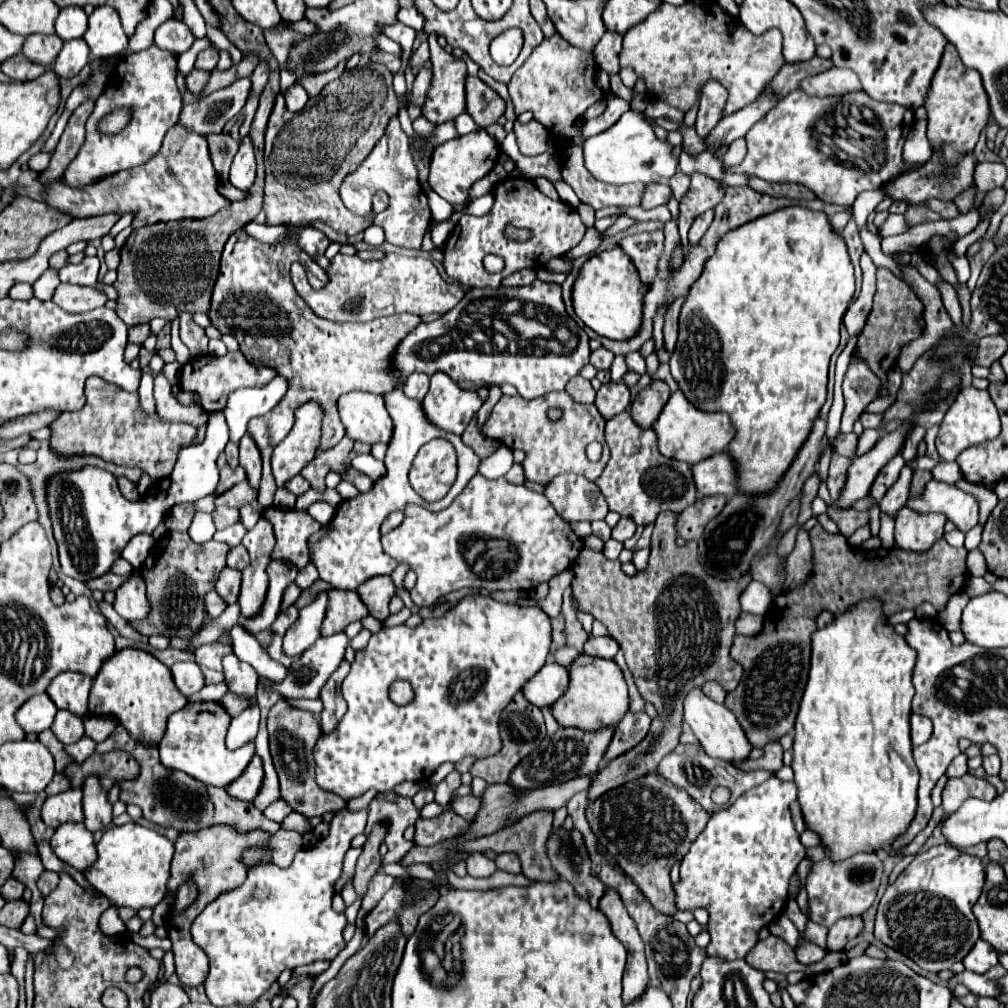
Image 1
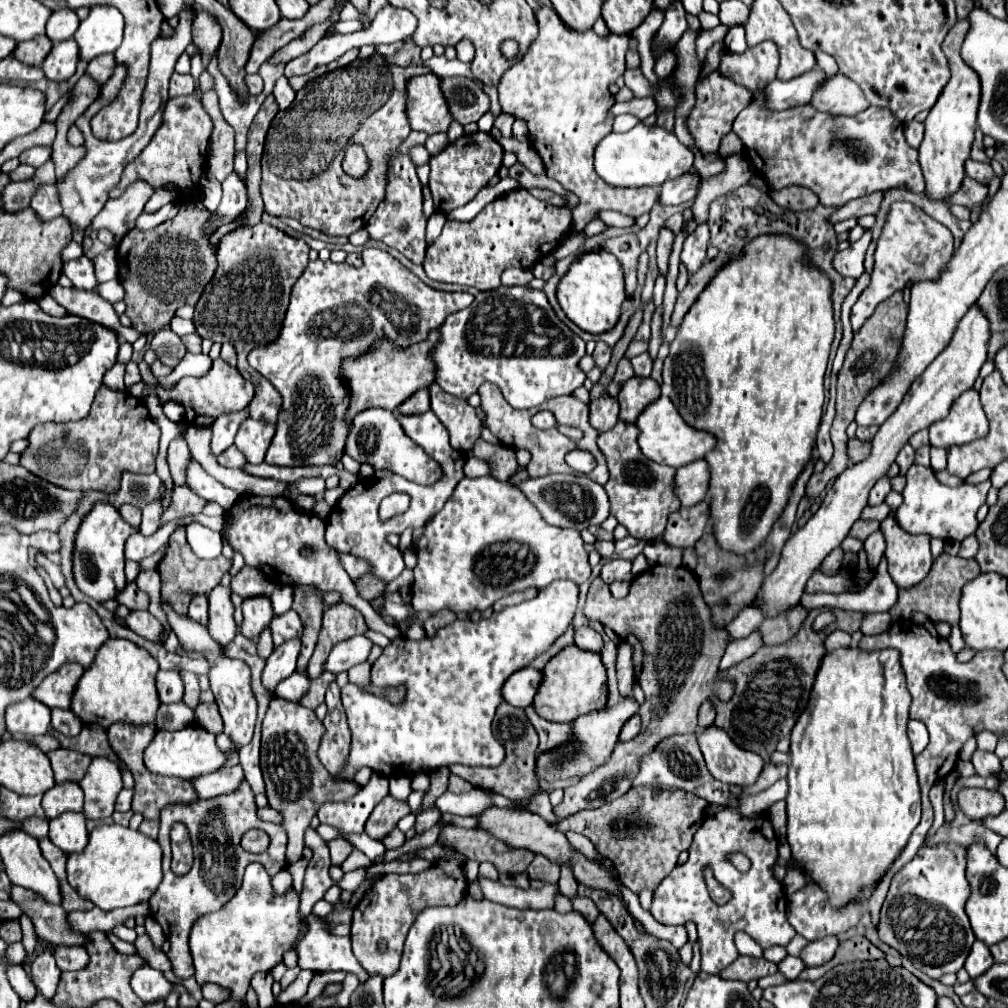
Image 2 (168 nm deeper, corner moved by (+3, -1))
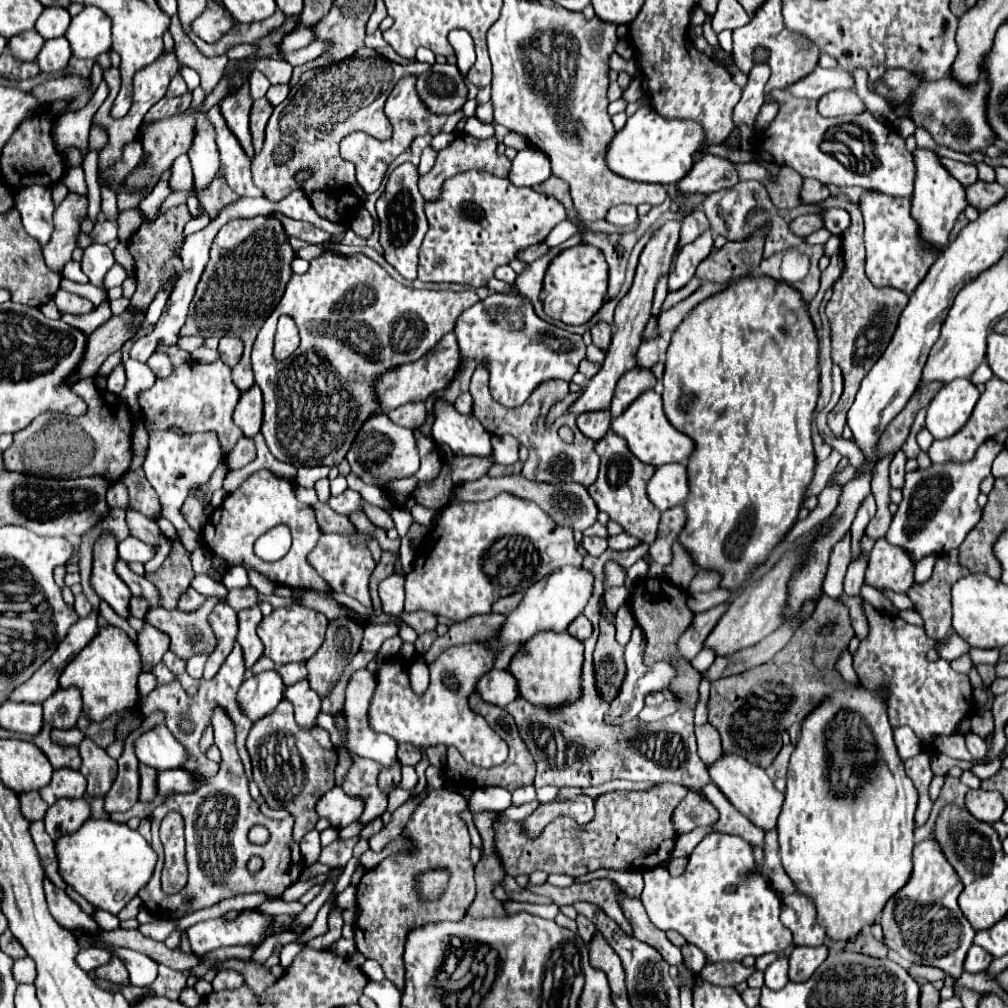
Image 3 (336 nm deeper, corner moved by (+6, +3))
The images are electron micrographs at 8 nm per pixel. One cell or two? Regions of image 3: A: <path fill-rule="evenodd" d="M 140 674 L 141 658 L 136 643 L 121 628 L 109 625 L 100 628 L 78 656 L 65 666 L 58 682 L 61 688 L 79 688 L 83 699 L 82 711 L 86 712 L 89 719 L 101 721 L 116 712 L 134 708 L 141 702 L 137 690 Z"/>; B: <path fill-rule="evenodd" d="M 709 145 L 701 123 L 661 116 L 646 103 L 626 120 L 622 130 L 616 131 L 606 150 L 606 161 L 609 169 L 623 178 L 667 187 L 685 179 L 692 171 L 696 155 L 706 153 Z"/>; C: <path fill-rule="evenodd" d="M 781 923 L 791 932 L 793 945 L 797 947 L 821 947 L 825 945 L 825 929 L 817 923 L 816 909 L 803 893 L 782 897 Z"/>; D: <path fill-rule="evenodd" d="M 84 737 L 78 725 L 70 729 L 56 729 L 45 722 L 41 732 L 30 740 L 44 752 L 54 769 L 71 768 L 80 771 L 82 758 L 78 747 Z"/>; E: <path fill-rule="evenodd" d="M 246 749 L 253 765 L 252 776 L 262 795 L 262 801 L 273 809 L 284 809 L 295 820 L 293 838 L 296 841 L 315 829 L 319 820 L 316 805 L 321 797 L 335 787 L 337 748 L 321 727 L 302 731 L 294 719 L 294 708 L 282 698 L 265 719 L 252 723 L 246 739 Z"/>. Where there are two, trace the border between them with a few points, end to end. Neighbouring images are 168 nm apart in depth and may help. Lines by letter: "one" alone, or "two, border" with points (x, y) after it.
A: one
B: one
C: one
D: two, border (52, 728), (50, 738), (53, 741), (62, 745), (74, 745), (77, 748)
E: one

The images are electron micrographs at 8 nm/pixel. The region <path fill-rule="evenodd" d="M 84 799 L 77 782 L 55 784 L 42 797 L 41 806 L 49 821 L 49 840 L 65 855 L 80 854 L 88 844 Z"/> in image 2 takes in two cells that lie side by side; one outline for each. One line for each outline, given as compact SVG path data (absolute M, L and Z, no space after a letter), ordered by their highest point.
M77 782L55 784L46 791L41 800L45 819L55 820L67 812L83 813L85 796Z
M67 812L49 820L49 840L65 855L80 854L89 841L86 821L84 813L77 812Z

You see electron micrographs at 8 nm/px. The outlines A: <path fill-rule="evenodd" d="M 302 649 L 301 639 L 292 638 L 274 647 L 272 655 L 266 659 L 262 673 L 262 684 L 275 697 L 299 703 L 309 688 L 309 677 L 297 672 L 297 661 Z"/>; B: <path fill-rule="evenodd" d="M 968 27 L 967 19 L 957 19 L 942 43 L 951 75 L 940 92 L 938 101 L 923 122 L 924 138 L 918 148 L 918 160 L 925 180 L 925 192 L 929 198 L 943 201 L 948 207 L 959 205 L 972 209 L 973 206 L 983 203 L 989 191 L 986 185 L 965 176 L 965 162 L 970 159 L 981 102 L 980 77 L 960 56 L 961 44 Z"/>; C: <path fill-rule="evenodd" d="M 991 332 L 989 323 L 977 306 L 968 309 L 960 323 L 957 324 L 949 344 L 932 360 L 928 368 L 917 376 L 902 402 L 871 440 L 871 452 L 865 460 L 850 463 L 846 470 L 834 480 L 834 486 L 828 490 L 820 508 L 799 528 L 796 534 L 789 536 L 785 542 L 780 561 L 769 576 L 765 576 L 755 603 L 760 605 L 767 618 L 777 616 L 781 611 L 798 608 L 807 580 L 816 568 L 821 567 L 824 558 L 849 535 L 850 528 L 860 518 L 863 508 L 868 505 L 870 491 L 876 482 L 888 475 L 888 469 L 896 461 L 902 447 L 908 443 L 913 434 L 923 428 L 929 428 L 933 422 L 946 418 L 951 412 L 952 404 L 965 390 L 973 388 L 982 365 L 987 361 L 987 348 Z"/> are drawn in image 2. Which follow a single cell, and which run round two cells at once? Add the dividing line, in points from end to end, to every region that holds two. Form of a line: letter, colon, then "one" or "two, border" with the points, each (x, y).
A: two, border (296, 671), (285, 676), (275, 686), (275, 692)
B: two, border (965, 176), (959, 187), (942, 200)
C: one

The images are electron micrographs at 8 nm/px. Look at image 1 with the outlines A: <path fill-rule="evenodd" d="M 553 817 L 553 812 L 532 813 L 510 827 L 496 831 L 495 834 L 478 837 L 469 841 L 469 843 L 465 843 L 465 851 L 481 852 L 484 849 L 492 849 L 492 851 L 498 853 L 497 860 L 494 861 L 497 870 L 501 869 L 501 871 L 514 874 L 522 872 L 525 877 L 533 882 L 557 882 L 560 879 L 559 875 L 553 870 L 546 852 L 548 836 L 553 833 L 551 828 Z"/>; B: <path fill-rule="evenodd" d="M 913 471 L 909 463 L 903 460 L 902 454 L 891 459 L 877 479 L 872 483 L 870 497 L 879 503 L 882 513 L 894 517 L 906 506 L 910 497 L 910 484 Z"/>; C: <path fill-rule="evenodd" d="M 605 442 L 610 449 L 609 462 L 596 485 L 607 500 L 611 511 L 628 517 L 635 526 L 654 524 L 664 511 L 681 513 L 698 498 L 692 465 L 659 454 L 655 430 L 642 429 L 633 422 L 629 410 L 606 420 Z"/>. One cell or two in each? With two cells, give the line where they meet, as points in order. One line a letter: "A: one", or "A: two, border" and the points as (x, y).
A: two, border (498, 854), (503, 851), (513, 852), (520, 861), (522, 871)
B: two, border (907, 463), (900, 469), (897, 478), (878, 502)
C: one

